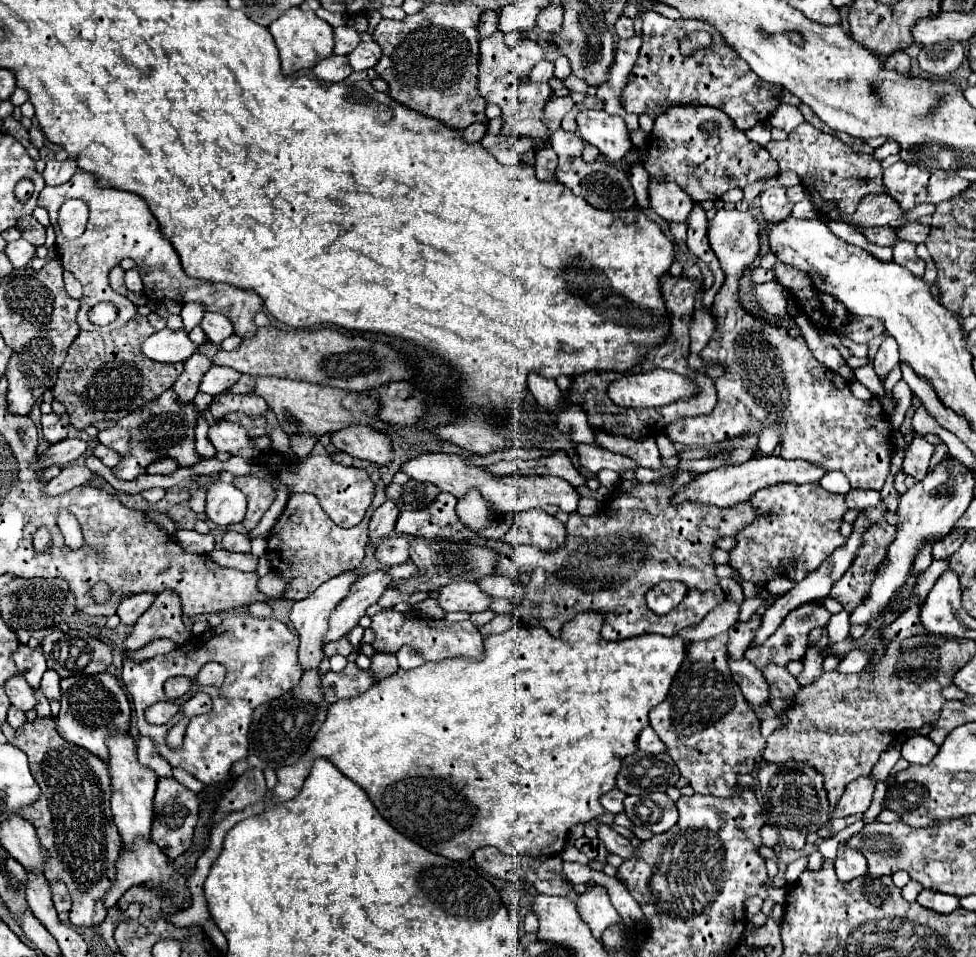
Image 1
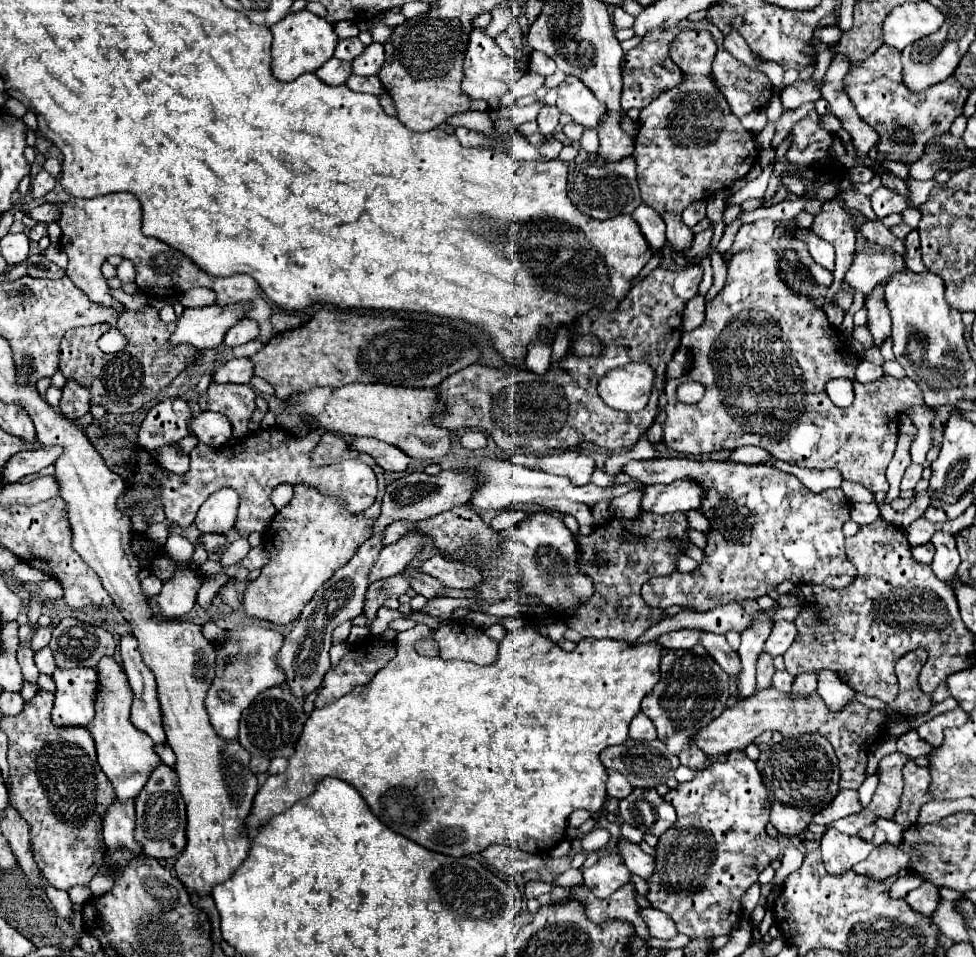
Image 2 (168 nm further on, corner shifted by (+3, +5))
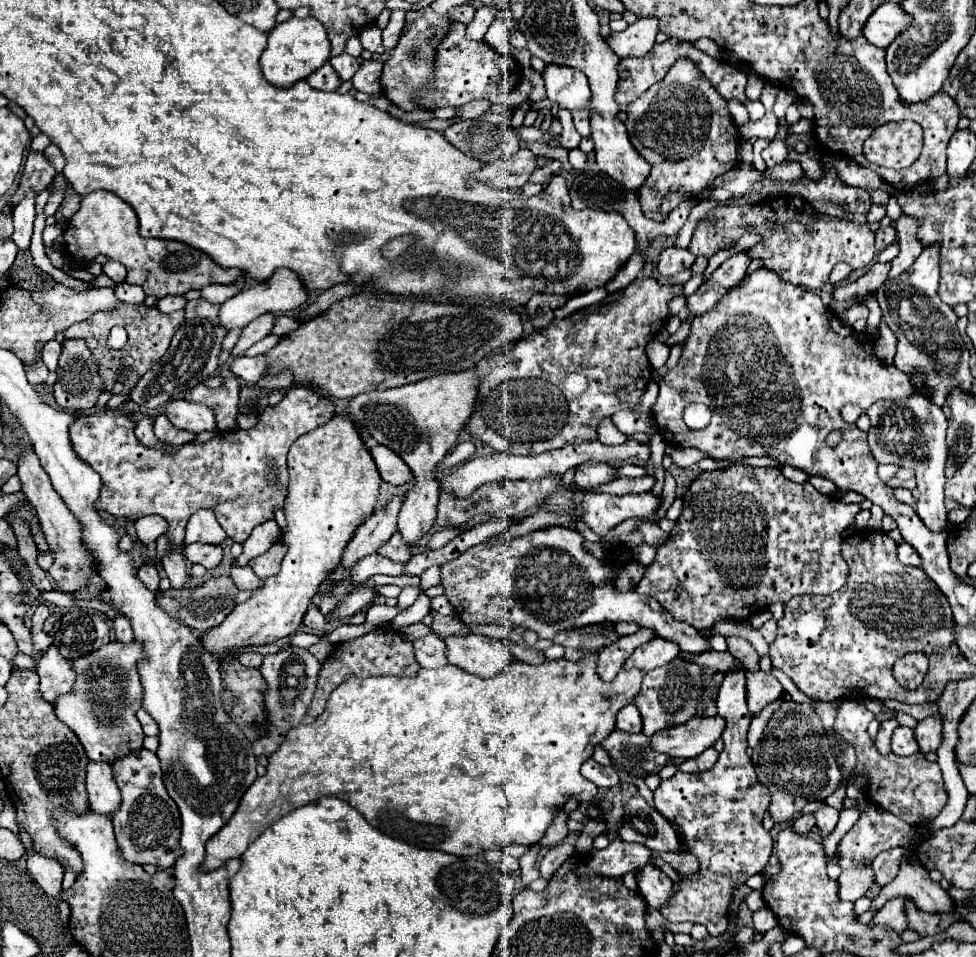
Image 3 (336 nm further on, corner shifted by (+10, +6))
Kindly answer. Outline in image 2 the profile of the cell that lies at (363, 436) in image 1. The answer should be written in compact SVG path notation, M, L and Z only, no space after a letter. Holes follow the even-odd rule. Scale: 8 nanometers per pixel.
M354 436L350 442L350 448L370 454L386 472L404 472L410 462L410 458L396 446L390 446L386 442L380 442L368 436L360 436L360 438Z

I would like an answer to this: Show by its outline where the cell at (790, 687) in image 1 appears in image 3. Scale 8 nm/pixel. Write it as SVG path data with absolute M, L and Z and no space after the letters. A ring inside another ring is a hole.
M727 637L727 645L729 645L729 653L735 655L747 669L751 669L751 671L759 669L759 653L755 653L753 645L747 639Z

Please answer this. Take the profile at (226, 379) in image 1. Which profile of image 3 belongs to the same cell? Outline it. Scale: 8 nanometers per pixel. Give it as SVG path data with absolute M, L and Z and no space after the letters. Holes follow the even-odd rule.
M257 355L257 357L237 357L231 363L231 371L241 377L247 383L257 383L265 371L267 371L267 357L265 355Z

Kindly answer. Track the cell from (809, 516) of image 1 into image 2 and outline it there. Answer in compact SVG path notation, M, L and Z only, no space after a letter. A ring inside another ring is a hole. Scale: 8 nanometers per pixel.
M630 460L622 472L636 476L642 484L670 484L676 478L690 476L708 492L700 508L712 524L704 550L706 558L694 572L674 572L646 582L642 598L652 608L664 610L680 604L688 610L708 612L728 602L764 596L776 590L782 580L824 584L830 588L842 588L854 580L856 570L844 552L842 526L848 520L850 504L842 488L814 494L788 472L764 464L754 466L730 460Z

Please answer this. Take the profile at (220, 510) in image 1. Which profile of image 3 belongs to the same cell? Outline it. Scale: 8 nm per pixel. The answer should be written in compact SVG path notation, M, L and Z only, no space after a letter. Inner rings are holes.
M199 509L191 515L187 523L187 537L185 543L207 543L207 545L221 545L227 539L223 527L217 523L215 513L209 509Z

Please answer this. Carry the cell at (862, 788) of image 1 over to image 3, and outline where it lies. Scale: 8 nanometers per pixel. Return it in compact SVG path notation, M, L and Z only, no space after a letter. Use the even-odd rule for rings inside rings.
M809 813L809 815L797 817L797 819L793 821L793 831L795 831L797 835L807 835L807 833L813 829L813 825L815 825L815 817L813 817L813 813Z

